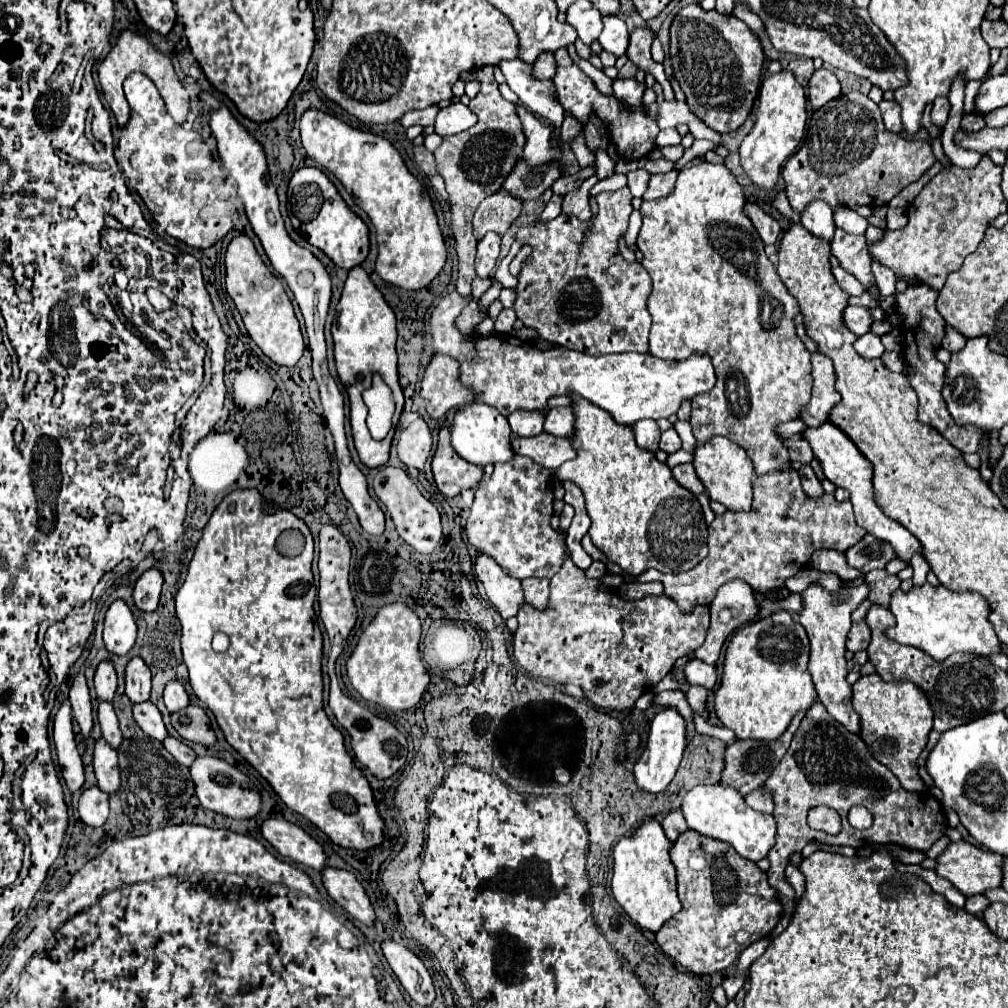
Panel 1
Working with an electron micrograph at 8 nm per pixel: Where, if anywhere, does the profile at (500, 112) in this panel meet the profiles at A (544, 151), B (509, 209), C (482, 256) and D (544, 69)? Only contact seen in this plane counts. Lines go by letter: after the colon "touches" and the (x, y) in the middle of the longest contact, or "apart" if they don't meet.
A: touches (522, 127)
B: touches (475, 211)
C: touches (475, 258)
D: apart

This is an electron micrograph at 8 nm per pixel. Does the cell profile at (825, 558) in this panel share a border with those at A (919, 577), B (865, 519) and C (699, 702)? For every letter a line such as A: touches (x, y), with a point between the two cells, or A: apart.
A: apart
B: apart
C: apart

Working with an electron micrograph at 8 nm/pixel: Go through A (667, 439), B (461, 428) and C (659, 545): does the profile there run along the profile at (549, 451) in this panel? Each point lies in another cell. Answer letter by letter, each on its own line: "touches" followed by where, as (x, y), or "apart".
A: apart
B: touches (511, 445)
C: touches (569, 459)

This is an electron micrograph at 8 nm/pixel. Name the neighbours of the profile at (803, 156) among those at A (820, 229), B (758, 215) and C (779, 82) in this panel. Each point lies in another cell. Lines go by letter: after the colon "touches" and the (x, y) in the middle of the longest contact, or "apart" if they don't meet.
A: touches (821, 200)
B: apart
C: touches (794, 152)

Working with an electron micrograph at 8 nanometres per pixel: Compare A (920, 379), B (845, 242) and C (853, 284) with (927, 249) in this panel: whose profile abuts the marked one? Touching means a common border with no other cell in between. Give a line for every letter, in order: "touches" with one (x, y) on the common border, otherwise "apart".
A: touches (929, 285)
B: touches (869, 253)
C: apart

